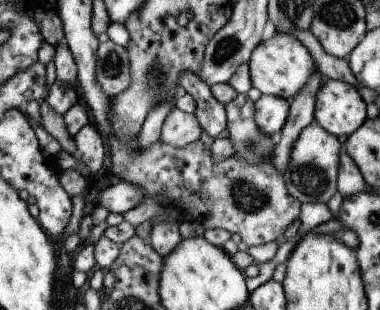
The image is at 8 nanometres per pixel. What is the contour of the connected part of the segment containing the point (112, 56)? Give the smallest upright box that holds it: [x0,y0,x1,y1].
[95,40,129,97]

